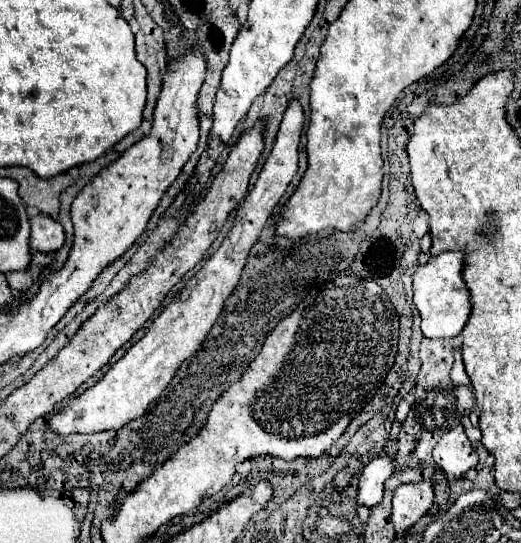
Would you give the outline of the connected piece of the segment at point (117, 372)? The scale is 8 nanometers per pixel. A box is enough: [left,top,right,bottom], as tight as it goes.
[47,101,303,435]

